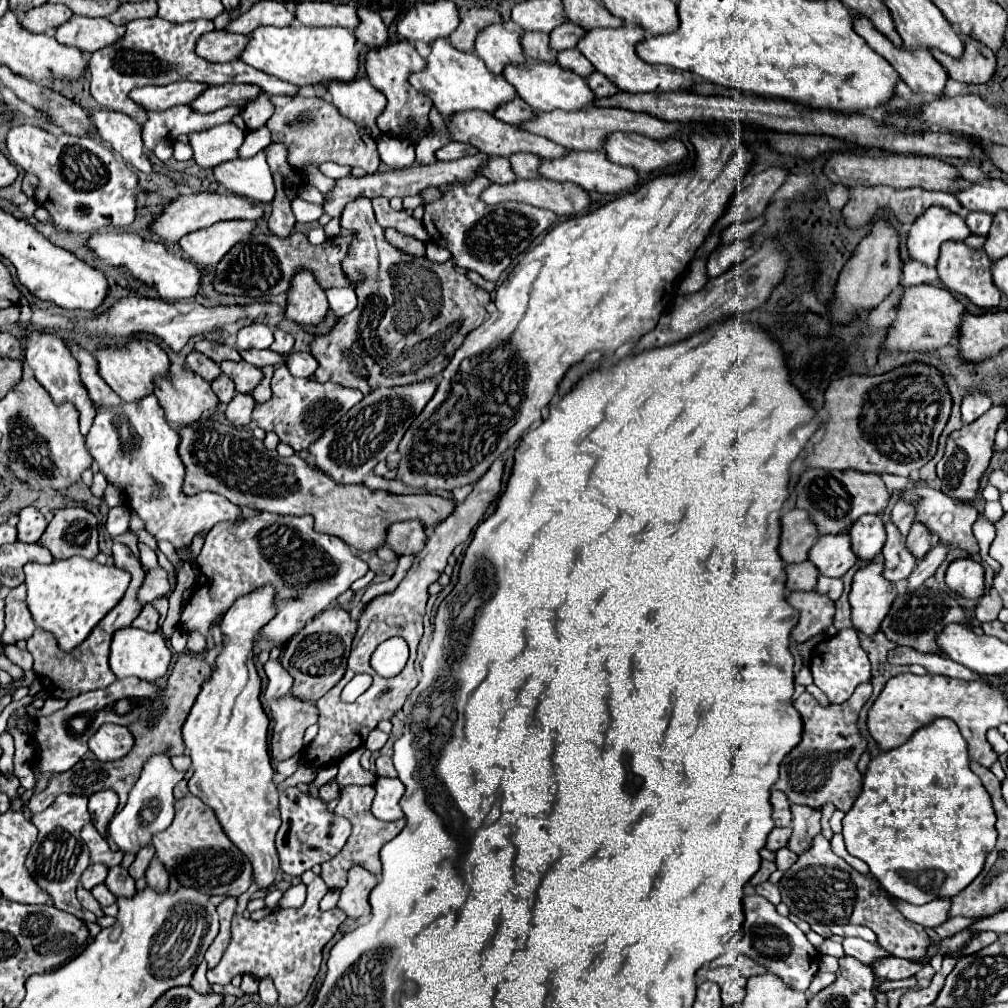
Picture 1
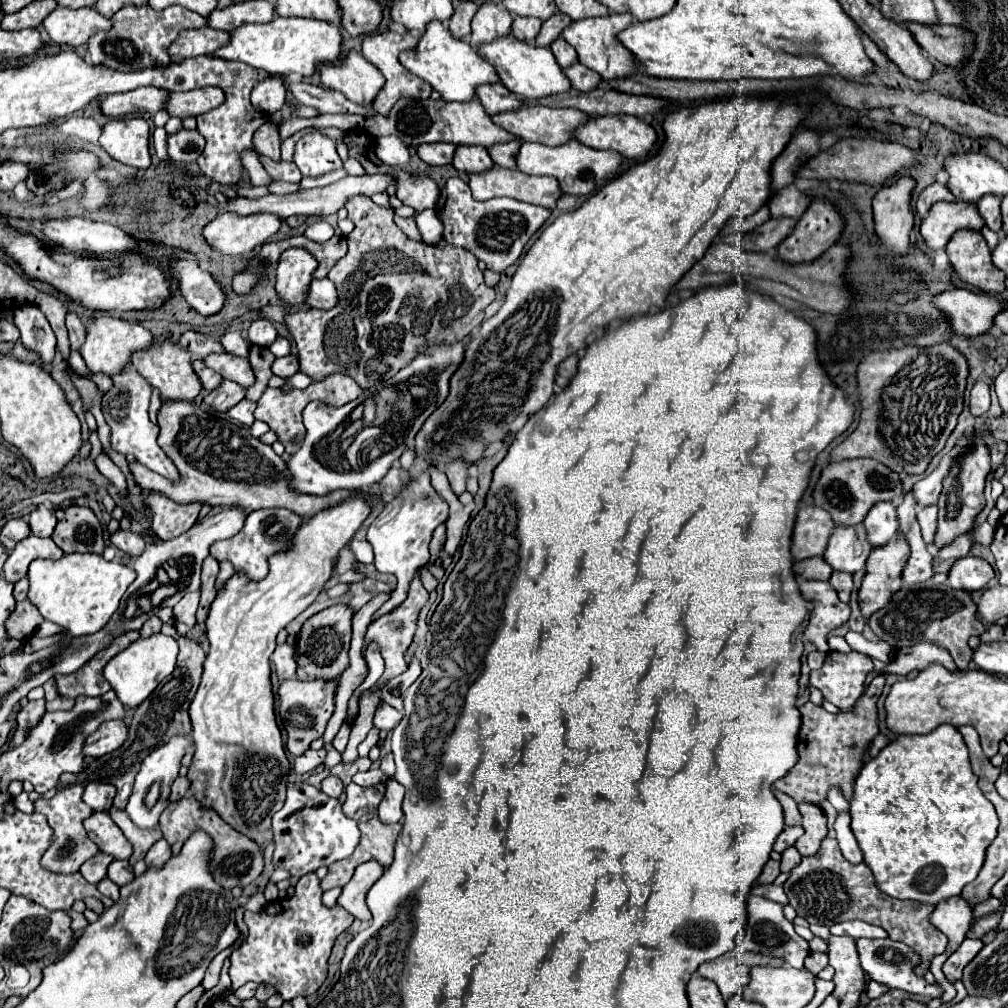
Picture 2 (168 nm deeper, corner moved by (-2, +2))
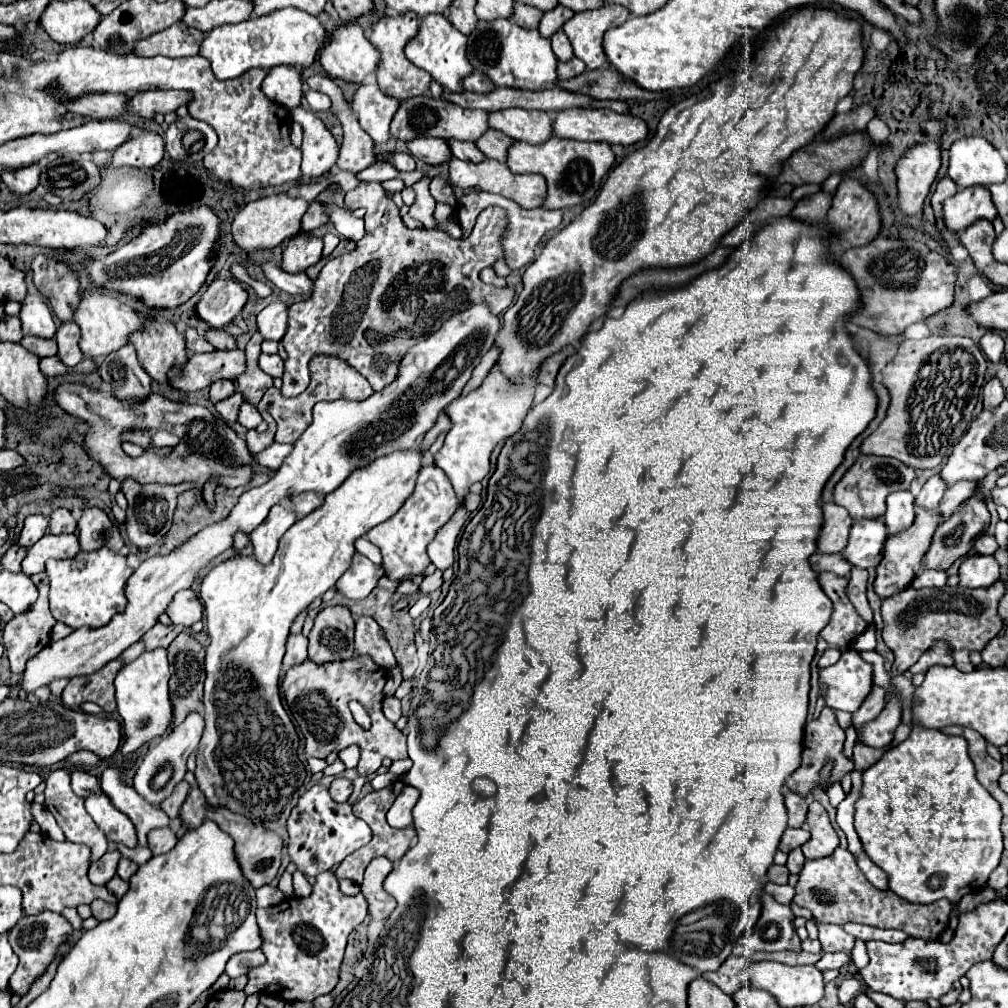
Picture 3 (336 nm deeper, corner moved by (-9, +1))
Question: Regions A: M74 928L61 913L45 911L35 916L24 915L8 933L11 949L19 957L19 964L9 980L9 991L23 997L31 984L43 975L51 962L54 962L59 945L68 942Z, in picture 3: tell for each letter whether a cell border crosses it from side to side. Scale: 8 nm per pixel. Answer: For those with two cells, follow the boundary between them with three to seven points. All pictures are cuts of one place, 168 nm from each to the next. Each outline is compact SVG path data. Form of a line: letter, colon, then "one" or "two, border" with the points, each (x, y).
A: one

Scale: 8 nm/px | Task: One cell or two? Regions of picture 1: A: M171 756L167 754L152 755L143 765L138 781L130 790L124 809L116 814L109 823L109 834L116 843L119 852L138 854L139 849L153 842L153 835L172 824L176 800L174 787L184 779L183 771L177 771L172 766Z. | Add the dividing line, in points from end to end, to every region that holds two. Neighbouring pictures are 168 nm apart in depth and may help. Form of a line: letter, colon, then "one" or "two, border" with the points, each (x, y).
A: one

